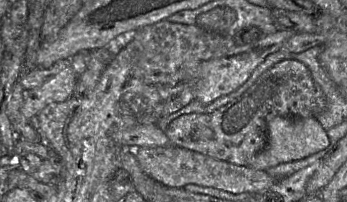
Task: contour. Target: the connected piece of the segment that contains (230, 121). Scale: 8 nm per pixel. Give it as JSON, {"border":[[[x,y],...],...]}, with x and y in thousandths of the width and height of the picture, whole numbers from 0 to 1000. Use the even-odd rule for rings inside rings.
{"border":[[[818,297],[761,356],[738,406],[697,470],[611,559],[550,559],[501,589],[473,649],[493,718],[599,767],[628,792],[646,792],[680,817],[709,822],[723,787],[758,743],[772,708],[769,619],[795,579],[885,584],[911,579],[939,535],[939,480],[925,431],[902,396],[899,371],[870,307]],[[571,629],[602,629],[617,678],[597,693],[556,693],[553,658]]]}

